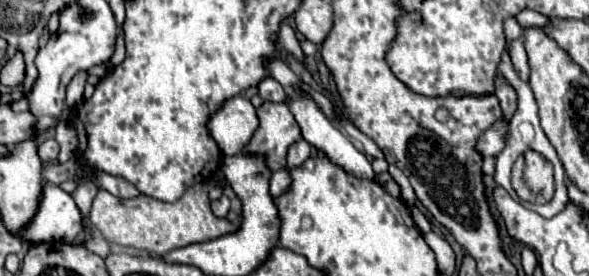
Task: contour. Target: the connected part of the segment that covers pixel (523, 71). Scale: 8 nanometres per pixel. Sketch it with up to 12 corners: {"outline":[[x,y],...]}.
{"outline":[[523,40],[509,44],[509,56],[521,80],[529,80],[527,52]]}

